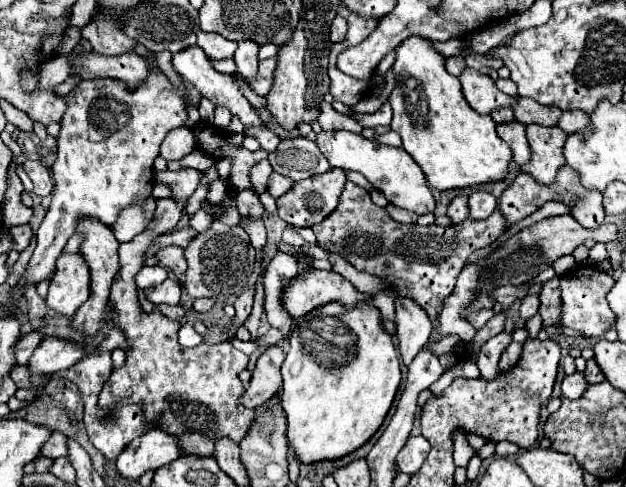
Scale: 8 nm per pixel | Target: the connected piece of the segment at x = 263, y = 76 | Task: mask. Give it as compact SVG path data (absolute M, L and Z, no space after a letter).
M272 57L272 59L266 59L266 61L260 61L260 67L258 67L258 77L250 83L246 81L258 95L266 95L274 83L274 71L278 67L278 59Z

